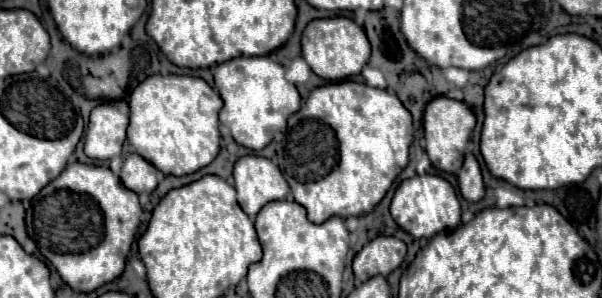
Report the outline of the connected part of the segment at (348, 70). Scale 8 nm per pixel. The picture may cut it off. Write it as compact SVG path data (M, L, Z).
M334 16L312 20L302 34L302 56L308 66L326 80L344 80L362 70L370 58L370 42L364 30L350 18Z

